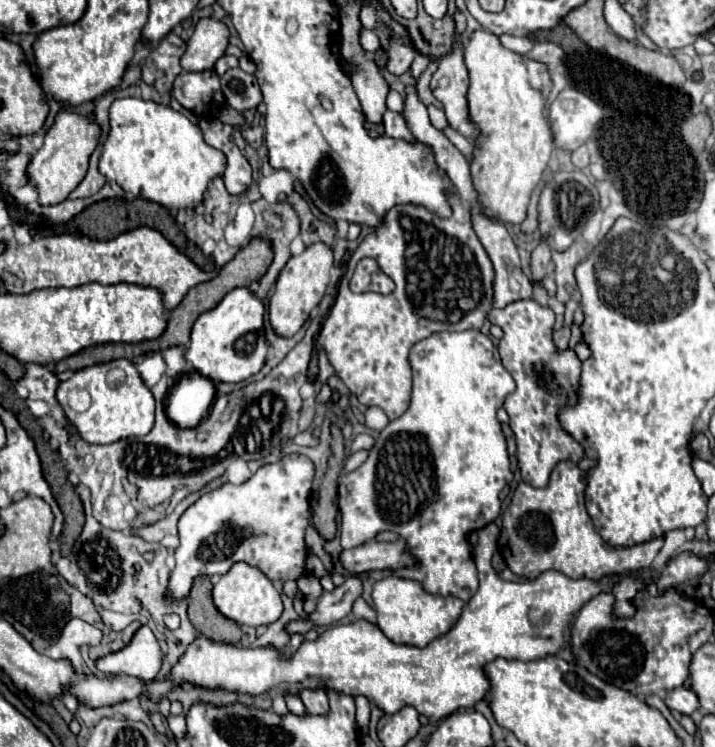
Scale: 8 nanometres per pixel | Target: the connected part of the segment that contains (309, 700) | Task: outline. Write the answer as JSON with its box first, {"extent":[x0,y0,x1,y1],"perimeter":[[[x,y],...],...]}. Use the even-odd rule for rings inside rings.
{"extent":[301,690,329,714],"perimeter":[[[303,690],[301,700],[309,714],[327,714],[329,712],[329,700],[323,690]]]}

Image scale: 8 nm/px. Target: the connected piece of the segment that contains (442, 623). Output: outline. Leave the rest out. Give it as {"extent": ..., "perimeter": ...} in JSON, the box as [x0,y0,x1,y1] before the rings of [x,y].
{"extent":[373,576,463,648],"perimeter":[[[387,576],[373,584],[373,608],[377,612],[377,626],[395,644],[413,644],[423,648],[431,640],[443,636],[459,618],[463,600],[455,596],[429,594],[417,580]]]}

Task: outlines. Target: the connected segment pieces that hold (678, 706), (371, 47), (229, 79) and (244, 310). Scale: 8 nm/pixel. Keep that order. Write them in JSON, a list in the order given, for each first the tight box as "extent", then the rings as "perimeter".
[{"extent":[665,688,699,716],"perimeter":[[[675,688],[675,690],[667,692],[665,704],[669,706],[669,710],[675,710],[675,712],[687,714],[687,716],[691,716],[699,708],[699,700],[697,700],[695,692],[689,688]]]},{"extent":[361,28,379,52],"perimeter":[[[363,28],[363,32],[361,32],[361,46],[367,50],[367,52],[375,52],[375,50],[379,50],[379,38],[377,38],[377,34],[373,32],[373,30],[365,30]]]},{"extent":[221,68,263,112],"perimeter":[[[241,68],[227,70],[221,76],[221,88],[227,104],[239,112],[255,108],[263,100],[257,78],[253,74],[243,72]]]},{"extent":[185,288,269,382],"perimeter":[[[247,288],[231,290],[213,310],[203,312],[191,330],[185,360],[211,382],[243,382],[257,374],[269,350],[263,332],[265,306]]]}]

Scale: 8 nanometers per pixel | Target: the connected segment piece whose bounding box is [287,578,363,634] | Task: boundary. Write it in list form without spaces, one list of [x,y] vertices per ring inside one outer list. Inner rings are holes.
[[[347,578],[341,586],[331,592],[325,592],[317,598],[317,610],[311,614],[311,620],[297,620],[287,624],[287,632],[305,634],[313,626],[331,626],[341,622],[345,616],[351,614],[353,602],[361,596],[363,586],[359,578]]]

